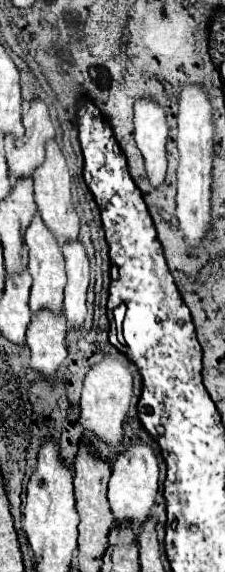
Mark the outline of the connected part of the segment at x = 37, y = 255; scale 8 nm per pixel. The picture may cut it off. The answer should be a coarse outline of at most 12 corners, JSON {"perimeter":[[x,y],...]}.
{"perimeter":[[39,213],[27,227],[31,311],[63,311],[65,257]]}

